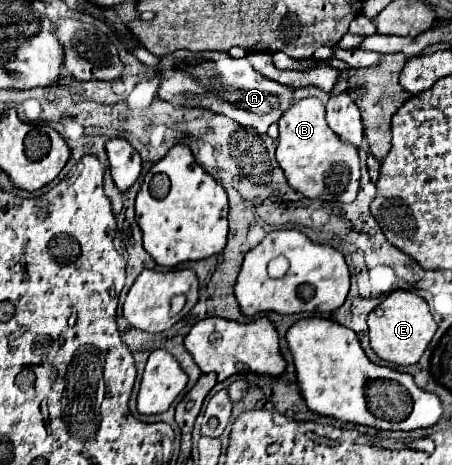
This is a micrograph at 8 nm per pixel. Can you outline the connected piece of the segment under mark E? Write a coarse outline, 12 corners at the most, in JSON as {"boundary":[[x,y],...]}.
{"boundary":[[392,291],[370,315],[374,353],[420,361],[436,331],[428,303]]}

